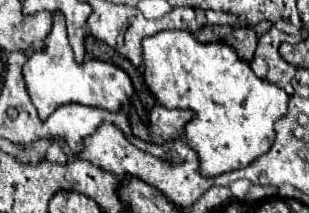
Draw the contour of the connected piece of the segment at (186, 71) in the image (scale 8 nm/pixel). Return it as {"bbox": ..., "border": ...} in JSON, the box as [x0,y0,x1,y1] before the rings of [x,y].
{"bbox":[143,31,289,177],"border":[[[159,31],[143,39],[143,65],[145,83],[157,101],[165,107],[191,109],[195,115],[185,125],[187,143],[199,153],[201,175],[213,177],[227,171],[247,167],[253,159],[271,149],[275,141],[275,121],[287,111],[289,95],[267,79],[259,79],[247,61],[225,43],[199,43],[189,31]]]}

